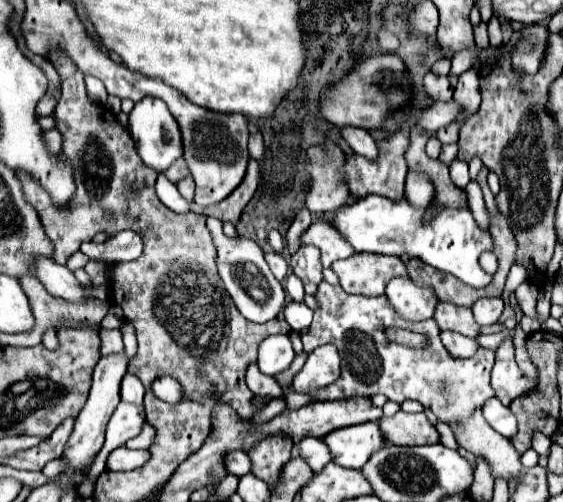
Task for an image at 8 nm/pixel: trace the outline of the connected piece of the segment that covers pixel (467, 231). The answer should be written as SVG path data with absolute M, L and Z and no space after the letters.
M368 195L360 201L354 201L352 205L344 205L338 211L334 211L334 215L328 219L328 223L332 227L336 227L336 231L346 239L346 243L354 251L384 253L384 255L396 255L396 257L400 257L402 253L410 253L412 257L424 259L424 263L458 277L460 281L464 281L466 285L470 285L474 289L482 289L482 287L490 285L492 275L488 275L478 265L478 259L484 251L494 251L494 241L492 241L492 235L488 231L482 231L478 227L470 209L440 209L438 215L430 223L422 223L422 215L424 215L424 211L412 209L406 199L402 199L400 203L392 203L390 199L384 199L380 195Z

